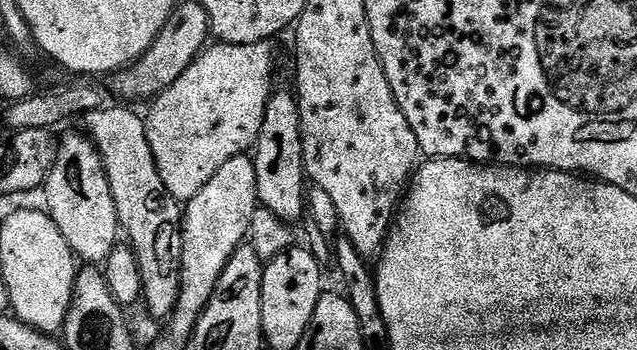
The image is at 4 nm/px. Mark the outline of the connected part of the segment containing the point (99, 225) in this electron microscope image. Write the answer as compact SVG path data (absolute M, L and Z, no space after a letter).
M85 133L70 134L57 143L54 163L46 177L45 194L44 209L60 228L64 240L68 240L75 259L86 264L105 264L114 247L119 245L120 227L112 188L108 188L108 176L98 149Z

